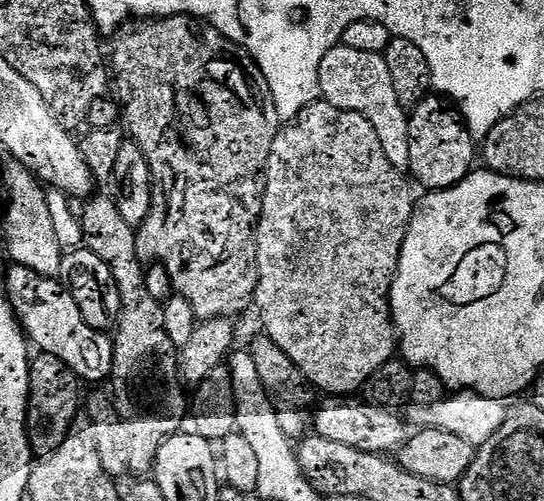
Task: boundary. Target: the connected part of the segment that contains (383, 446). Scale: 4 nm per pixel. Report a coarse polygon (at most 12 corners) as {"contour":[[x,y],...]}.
{"contour":[[327,398],[313,432],[357,450],[395,454],[404,417],[382,403]]}

